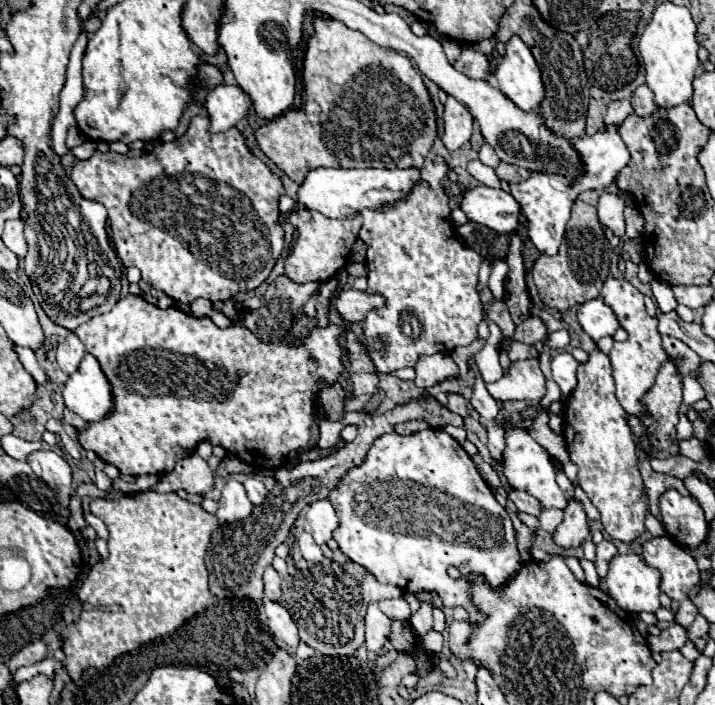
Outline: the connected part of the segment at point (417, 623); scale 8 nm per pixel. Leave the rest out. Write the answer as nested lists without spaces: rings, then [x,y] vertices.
[[[420,602],[420,608],[418,612],[412,614],[410,624],[414,626],[418,636],[424,636],[426,632],[430,632],[432,630],[432,606],[426,602]]]

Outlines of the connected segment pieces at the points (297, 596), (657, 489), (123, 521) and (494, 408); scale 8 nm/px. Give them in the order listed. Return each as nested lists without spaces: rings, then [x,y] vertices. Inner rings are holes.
[[[352,560],[346,564],[332,562],[326,568],[322,564],[314,564],[308,570],[296,570],[290,576],[292,582],[282,588],[280,604],[296,622],[302,642],[328,656],[354,656],[354,652],[362,646],[368,602],[402,596],[400,588],[380,584],[366,568]]]
[[[640,458],[640,474],[642,474],[642,480],[644,480],[644,488],[646,488],[646,494],[648,494],[648,500],[650,500],[650,512],[660,520],[660,510],[658,510],[658,498],[662,492],[670,490],[670,488],[676,488],[680,494],[689,495],[684,482],[680,478],[674,478],[674,476],[668,476],[668,474],[658,474],[652,470],[650,462],[646,458]]]
[[[154,490],[118,500],[94,498],[90,512],[108,526],[110,556],[92,566],[78,596],[82,603],[98,607],[118,604],[120,610],[116,614],[82,612],[76,624],[64,628],[62,650],[72,680],[78,680],[88,666],[106,668],[114,658],[172,634],[184,620],[216,602],[208,590],[208,570],[204,566],[210,534],[218,526],[214,514],[178,498],[174,492],[158,494]]]
[[[468,358],[468,366],[470,366],[470,370],[476,374],[476,382],[474,382],[474,388],[472,388],[470,404],[472,404],[472,408],[474,408],[482,418],[494,420],[494,418],[498,416],[498,404],[496,404],[496,400],[490,396],[490,392],[486,390],[486,382],[482,380],[480,370],[476,368],[474,358]]]

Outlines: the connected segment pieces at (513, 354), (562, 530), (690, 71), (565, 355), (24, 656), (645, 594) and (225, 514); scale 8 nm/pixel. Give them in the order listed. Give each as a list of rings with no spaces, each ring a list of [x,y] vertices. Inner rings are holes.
[[[512,340],[510,346],[508,346],[508,358],[512,362],[526,360],[526,358],[536,358],[536,356],[538,356],[538,352],[536,352],[534,346],[528,346],[528,344],[522,344],[522,342],[516,342],[516,340]]]
[[[576,500],[568,502],[568,506],[564,508],[564,522],[556,528],[552,540],[560,548],[578,548],[588,538],[588,534],[588,518],[582,510],[582,504],[578,504]]]
[[[660,2],[652,14],[652,20],[644,28],[644,34],[640,36],[638,50],[644,62],[646,70],[646,86],[654,92],[654,100],[658,106],[678,106],[682,102],[690,102],[692,98],[692,80],[696,76],[698,68],[698,42],[696,42],[696,24],[692,20],[692,14],[684,6],[676,6],[674,2]]]
[[[568,350],[552,356],[552,378],[562,390],[562,402],[576,388],[576,368],[578,368],[578,362],[574,360],[574,356]]]
[[[32,642],[28,646],[24,646],[18,654],[12,656],[12,660],[8,662],[8,670],[14,674],[20,666],[32,666],[36,662],[40,662],[46,656],[46,644],[44,642]]]
[[[616,554],[610,562],[608,574],[600,580],[598,588],[606,592],[618,604],[618,608],[630,614],[656,612],[660,608],[660,574],[656,568],[646,566],[638,554]]]
[[[230,478],[222,490],[216,516],[222,522],[236,522],[236,520],[244,520],[250,512],[252,512],[252,502],[246,496],[244,484]]]

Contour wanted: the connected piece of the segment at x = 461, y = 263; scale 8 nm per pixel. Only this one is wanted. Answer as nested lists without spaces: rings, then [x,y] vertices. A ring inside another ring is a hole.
[[[428,156],[424,166],[420,168],[420,180],[424,180],[424,188],[416,188],[404,204],[396,204],[396,208],[388,210],[364,210],[360,238],[368,246],[366,252],[366,278],[368,278],[368,294],[382,294],[386,298],[384,308],[368,312],[364,320],[364,334],[360,334],[362,346],[368,350],[376,372],[392,372],[398,368],[414,366],[422,354],[444,352],[450,354],[458,346],[472,344],[478,334],[476,328],[482,322],[484,308],[478,298],[478,268],[480,254],[464,246],[454,232],[454,224],[450,220],[448,194],[440,192],[440,180],[456,180],[456,172],[446,164],[442,156]]]

